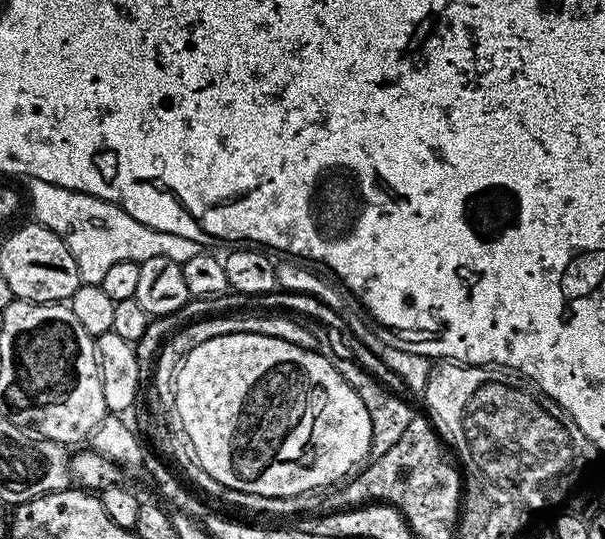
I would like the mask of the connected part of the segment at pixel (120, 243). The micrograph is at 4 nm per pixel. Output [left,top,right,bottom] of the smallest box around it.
[29,180,200,285]

